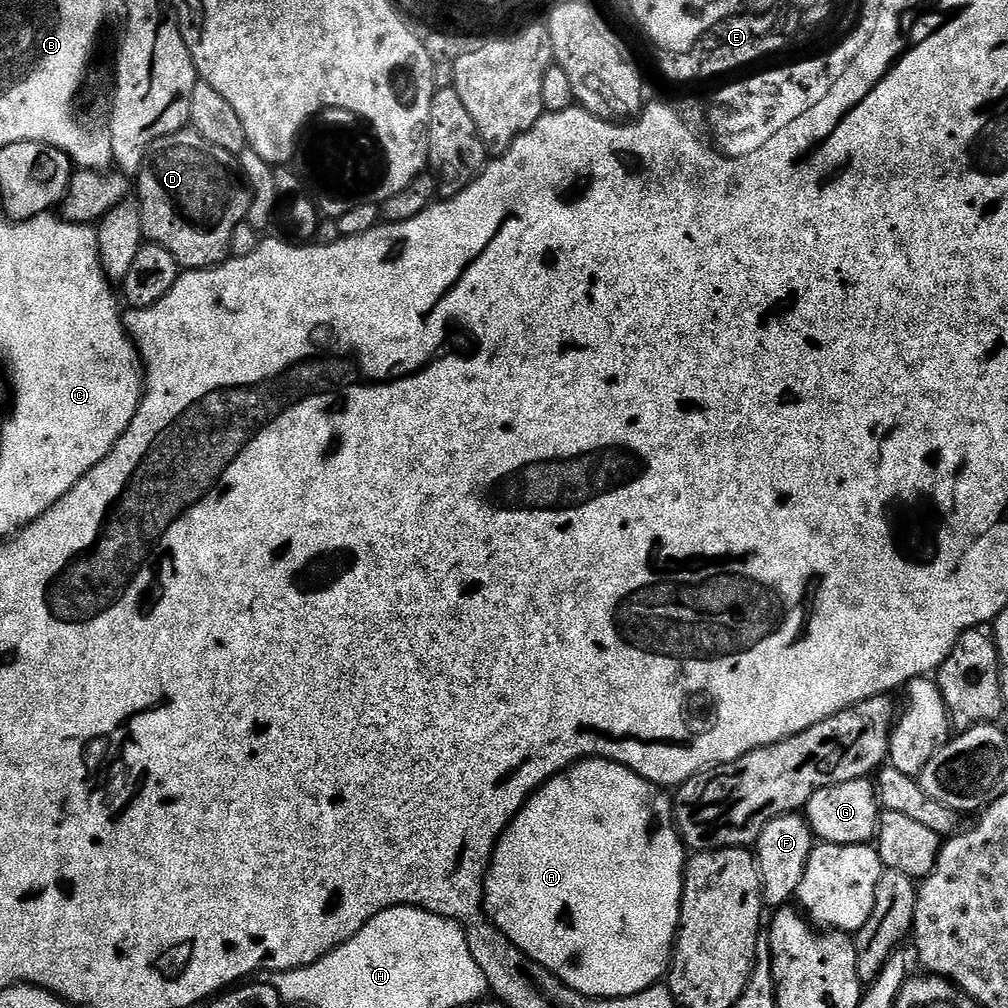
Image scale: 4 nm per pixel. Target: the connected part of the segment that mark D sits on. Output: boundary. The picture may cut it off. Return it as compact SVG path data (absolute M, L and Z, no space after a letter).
M191 130L175 132L148 147L148 156L138 177L138 207L144 239L170 250L181 269L203 270L225 263L234 230L249 219L254 196L242 175L242 164L236 160L239 159L233 153L223 152Z

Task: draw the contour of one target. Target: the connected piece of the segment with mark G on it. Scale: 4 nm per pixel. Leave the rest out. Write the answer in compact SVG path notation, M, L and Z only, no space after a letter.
M865 778L830 786L818 790L809 798L806 805L806 819L812 828L813 837L825 844L867 844L877 835L882 809L880 799L876 797L876 786L871 779Z

